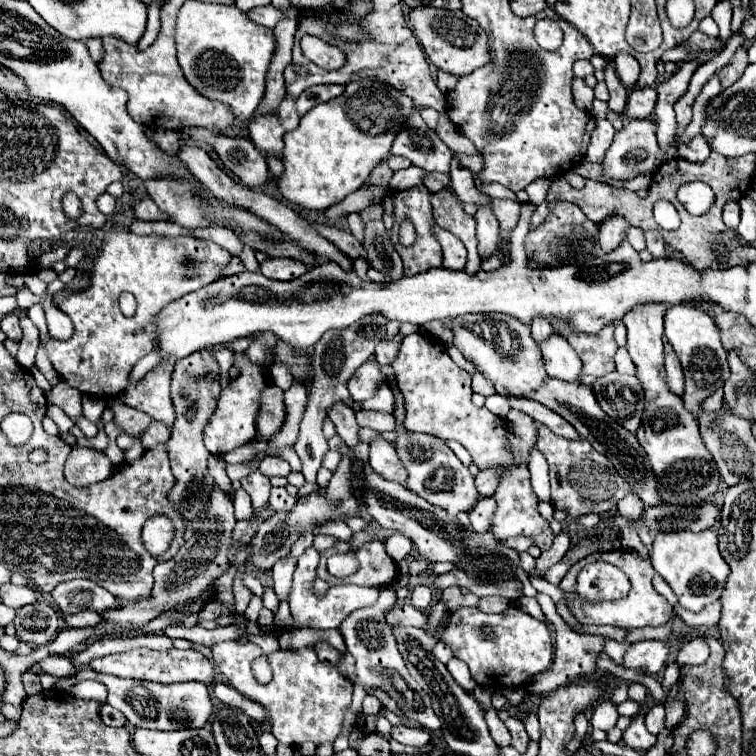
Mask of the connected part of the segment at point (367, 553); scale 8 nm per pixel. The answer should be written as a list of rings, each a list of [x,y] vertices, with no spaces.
[[[339,540],[339,542],[335,542],[333,548],[321,552],[321,562],[319,562],[319,568],[317,568],[317,578],[325,580],[329,586],[357,584],[357,586],[373,586],[373,588],[389,586],[389,584],[393,584],[399,578],[397,564],[387,556],[385,546],[379,540],[367,542],[361,548],[357,548],[361,568],[355,574],[351,574],[347,578],[335,578],[335,576],[331,576],[327,572],[327,566],[325,566],[327,558],[333,552],[347,552],[347,550],[351,550],[351,542],[341,542]]]

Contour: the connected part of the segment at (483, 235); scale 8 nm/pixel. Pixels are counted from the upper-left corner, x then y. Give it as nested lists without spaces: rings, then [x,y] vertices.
[[[481,206],[475,214],[477,220],[477,252],[481,256],[481,260],[493,256],[499,250],[499,238],[501,238],[501,230],[499,230],[499,222],[493,216],[489,206]]]

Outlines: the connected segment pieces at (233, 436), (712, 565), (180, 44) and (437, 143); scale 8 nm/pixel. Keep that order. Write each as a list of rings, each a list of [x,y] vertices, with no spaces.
[[[244,352],[234,354],[234,358],[234,365],[241,368],[241,374],[239,374],[239,378],[231,380],[231,384],[227,388],[221,390],[217,408],[215,408],[209,424],[203,430],[205,448],[211,454],[227,454],[227,452],[251,442],[257,436],[255,420],[257,420],[257,412],[259,412],[259,396],[267,384],[265,372],[259,366],[255,366],[251,360],[247,360]]]
[[[711,528],[699,534],[691,530],[657,534],[651,546],[651,564],[655,572],[661,574],[677,594],[679,604],[691,612],[699,612],[707,604],[719,600],[729,576],[729,566],[717,548],[717,532]]]
[[[185,2],[175,24],[175,42],[185,80],[205,98],[225,104],[233,116],[249,120],[265,94],[265,76],[275,52],[273,30],[251,22],[237,8]]]
[[[417,110],[407,118],[407,128],[393,140],[391,154],[405,156],[411,160],[411,164],[427,172],[449,172],[453,158],[451,150],[439,140],[435,130],[427,128]]]

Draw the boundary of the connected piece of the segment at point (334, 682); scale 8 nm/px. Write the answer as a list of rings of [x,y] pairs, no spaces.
[[[221,642],[211,648],[211,654],[221,674],[237,692],[265,706],[271,722],[271,732],[279,742],[289,746],[301,746],[307,740],[315,744],[335,742],[341,732],[345,710],[351,704],[353,682],[341,676],[337,668],[323,664],[311,646],[299,650],[277,650],[269,654],[267,660],[273,668],[273,680],[265,686],[259,684],[251,674],[251,662],[263,654],[257,644]]]

